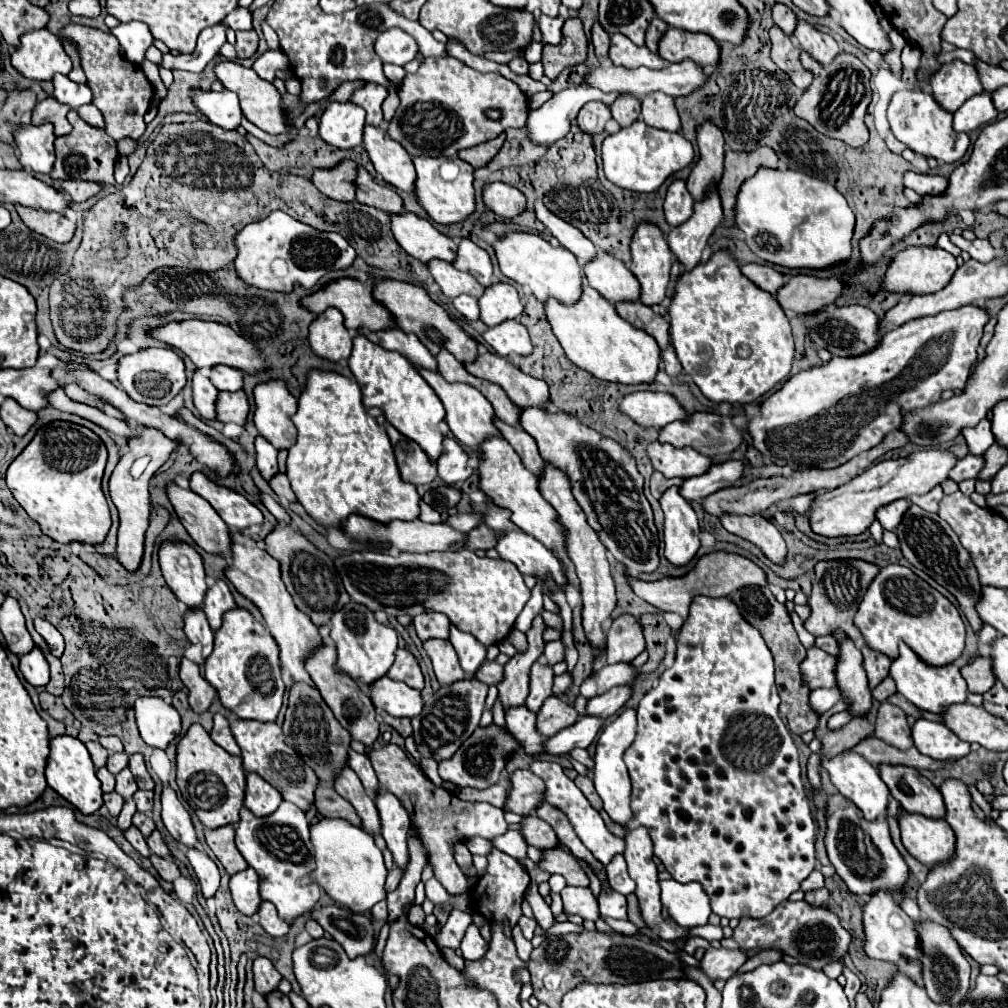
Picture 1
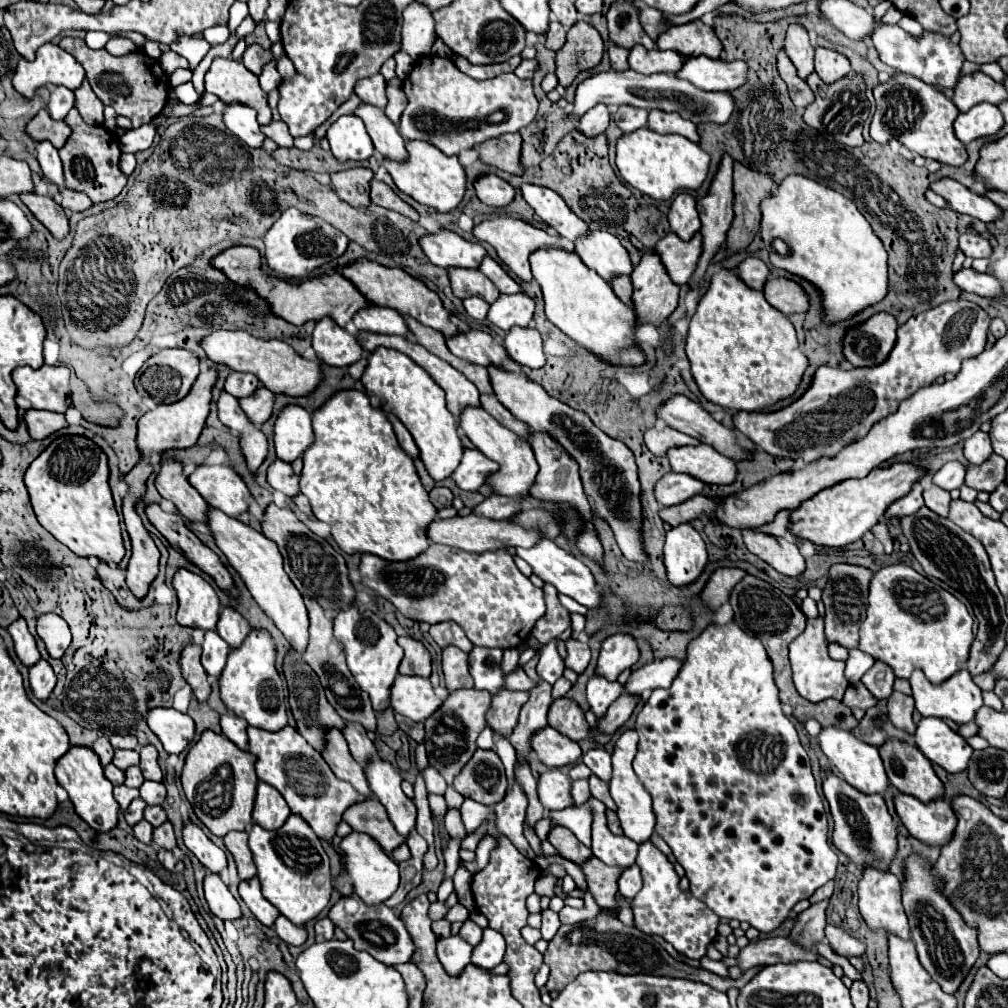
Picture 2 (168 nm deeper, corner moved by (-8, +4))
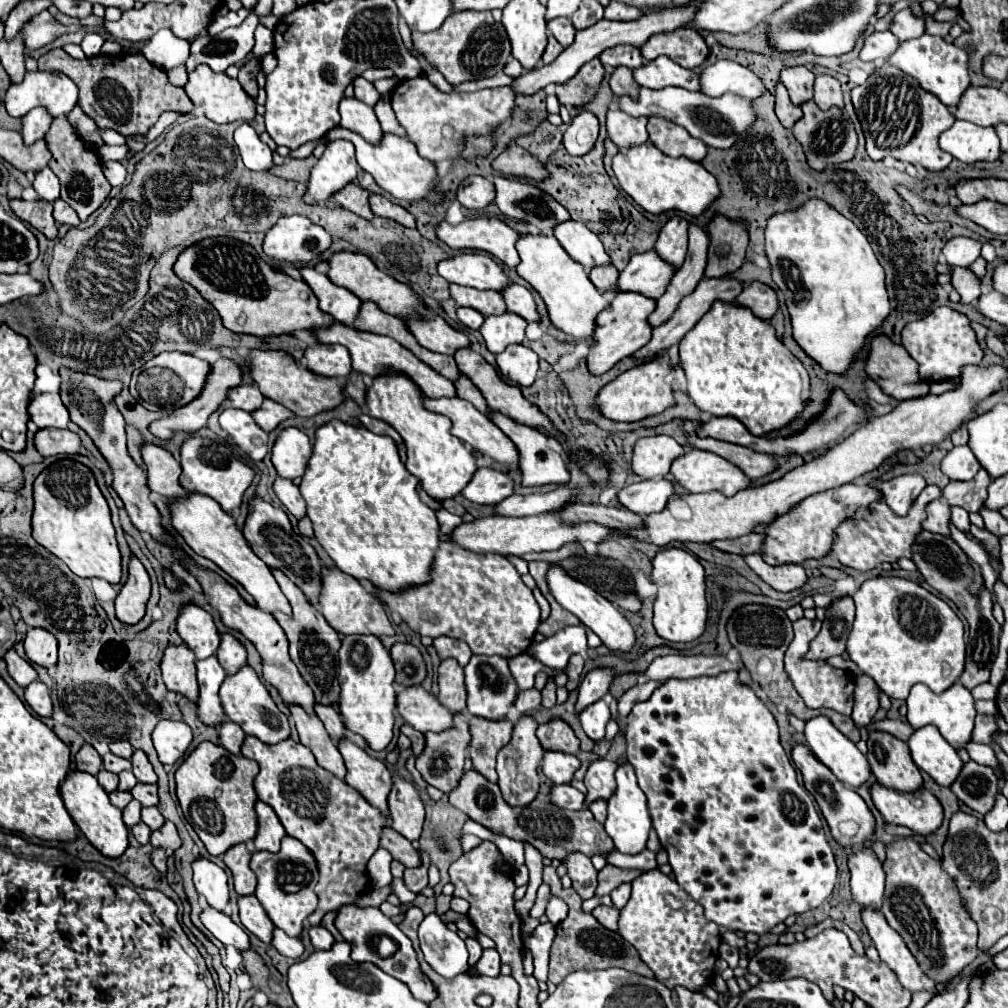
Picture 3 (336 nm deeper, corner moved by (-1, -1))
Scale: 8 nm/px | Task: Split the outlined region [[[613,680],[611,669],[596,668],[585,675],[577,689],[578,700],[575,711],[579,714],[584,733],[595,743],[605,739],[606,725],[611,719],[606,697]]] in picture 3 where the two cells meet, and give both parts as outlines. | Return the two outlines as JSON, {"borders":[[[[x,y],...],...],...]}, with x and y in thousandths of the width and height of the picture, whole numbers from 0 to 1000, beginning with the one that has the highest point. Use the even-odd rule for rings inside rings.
{"borders":[[[[591,663],[580,670],[572,684],[571,707],[577,707],[577,704],[587,697],[592,697],[595,693],[603,691],[608,675],[608,667],[604,663]]],[[[597,692],[592,697],[587,697],[574,707],[574,711],[579,727],[587,735],[594,737],[600,733],[601,719],[606,713],[603,693]]]]}

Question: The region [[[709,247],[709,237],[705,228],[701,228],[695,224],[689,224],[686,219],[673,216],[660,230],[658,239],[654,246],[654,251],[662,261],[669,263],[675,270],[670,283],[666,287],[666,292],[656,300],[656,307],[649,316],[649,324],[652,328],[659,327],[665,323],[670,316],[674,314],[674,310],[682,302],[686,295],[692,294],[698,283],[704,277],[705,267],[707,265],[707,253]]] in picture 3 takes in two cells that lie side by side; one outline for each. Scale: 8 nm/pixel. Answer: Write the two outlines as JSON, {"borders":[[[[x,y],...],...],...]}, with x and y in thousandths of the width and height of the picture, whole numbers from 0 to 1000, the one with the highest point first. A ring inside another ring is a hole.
{"borders":[[[[668,214],[655,228],[649,249],[657,259],[673,269],[682,253],[684,221],[681,217]]],[[[684,222],[682,253],[677,265],[669,270],[661,290],[651,298],[651,305],[644,313],[647,325],[660,320],[681,293],[687,292],[698,275],[701,263],[703,235],[699,226]]]]}

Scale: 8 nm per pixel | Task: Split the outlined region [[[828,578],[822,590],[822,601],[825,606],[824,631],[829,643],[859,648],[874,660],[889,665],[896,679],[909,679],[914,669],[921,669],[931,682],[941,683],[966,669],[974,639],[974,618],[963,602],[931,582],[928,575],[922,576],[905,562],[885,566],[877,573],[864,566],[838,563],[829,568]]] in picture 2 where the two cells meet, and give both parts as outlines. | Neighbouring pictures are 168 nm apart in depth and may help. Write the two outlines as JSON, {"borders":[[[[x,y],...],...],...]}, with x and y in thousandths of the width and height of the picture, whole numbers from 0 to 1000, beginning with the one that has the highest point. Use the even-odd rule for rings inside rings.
{"borders":[[[[898,558],[886,559],[867,568],[861,589],[851,643],[882,660],[889,674],[902,674],[907,664],[914,664],[924,677],[934,678],[958,664],[966,634],[966,613],[945,589]]],[[[825,560],[821,565],[821,575],[815,585],[818,601],[817,626],[819,636],[832,637],[839,643],[851,643],[853,638],[853,619],[858,615],[861,598],[861,586],[866,566],[857,562],[845,560]]]]}

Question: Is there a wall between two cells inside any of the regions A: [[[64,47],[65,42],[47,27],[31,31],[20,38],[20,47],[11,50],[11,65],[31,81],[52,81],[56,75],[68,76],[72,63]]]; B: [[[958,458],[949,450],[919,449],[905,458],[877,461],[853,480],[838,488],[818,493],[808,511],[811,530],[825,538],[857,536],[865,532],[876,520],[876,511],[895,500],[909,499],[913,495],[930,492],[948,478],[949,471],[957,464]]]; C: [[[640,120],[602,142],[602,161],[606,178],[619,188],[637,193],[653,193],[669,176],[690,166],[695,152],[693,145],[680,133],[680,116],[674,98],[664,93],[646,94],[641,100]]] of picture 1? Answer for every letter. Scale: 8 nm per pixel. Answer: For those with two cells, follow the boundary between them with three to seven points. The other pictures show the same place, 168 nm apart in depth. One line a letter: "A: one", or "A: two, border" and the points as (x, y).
A: one
B: one
C: two, border (639, 120), (650, 127), (679, 133)

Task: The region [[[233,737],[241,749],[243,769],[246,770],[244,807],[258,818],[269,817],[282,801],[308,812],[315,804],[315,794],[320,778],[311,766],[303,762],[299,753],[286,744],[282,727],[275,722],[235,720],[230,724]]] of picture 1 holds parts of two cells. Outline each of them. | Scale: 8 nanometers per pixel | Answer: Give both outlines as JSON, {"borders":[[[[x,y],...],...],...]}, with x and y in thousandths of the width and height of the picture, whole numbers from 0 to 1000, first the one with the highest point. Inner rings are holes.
{"borders":[[[[233,714],[228,718],[231,731],[239,743],[241,763],[244,767],[253,767],[260,774],[271,780],[288,798],[295,800],[300,806],[306,806],[313,798],[313,788],[317,772],[309,760],[301,756],[297,747],[284,738],[280,721],[273,716],[255,716],[251,714]]],[[[244,767],[242,801],[256,812],[267,811],[277,802],[281,792],[271,780],[256,768]]]]}

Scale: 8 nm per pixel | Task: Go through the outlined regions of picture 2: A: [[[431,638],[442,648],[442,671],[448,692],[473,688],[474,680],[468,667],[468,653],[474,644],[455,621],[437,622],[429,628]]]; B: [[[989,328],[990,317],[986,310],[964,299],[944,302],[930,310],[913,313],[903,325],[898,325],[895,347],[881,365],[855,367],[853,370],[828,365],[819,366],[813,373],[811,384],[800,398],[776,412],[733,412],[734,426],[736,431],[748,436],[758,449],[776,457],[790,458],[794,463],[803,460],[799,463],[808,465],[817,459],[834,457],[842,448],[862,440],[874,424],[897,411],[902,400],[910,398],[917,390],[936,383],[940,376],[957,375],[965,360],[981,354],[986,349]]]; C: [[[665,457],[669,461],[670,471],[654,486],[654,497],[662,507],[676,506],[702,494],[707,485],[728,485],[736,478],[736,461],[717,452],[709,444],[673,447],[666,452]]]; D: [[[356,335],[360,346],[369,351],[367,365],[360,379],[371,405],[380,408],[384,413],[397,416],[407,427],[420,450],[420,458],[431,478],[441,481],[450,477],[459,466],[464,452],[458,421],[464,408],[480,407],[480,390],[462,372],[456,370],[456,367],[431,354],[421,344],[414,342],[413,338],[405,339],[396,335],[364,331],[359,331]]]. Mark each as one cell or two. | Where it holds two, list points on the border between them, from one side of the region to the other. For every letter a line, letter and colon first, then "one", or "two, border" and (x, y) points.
A: two, border (442, 648), (445, 645), (452, 644), (457, 645), (467, 653)
B: one
C: two, border (670, 471), (688, 473), (708, 484)
D: two, border (369, 351), (377, 346), (384, 345), (406, 353), (444, 391), (446, 407), (457, 421)

